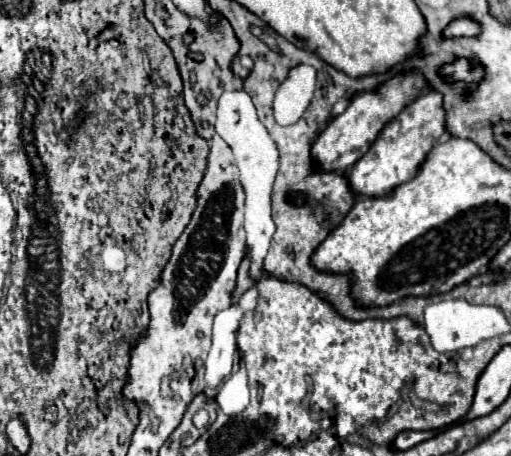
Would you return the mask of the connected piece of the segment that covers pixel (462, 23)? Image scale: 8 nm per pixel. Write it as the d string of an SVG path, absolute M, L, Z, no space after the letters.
M455 20L455 24L449 24L445 36L477 36L479 24L473 20Z

